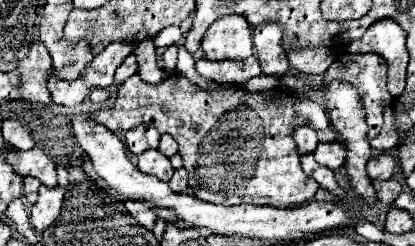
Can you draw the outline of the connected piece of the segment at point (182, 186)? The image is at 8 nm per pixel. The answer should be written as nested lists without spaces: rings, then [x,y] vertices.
[[[181,167],[173,173],[171,181],[169,181],[169,187],[175,191],[175,193],[183,193],[187,189],[187,171]]]

